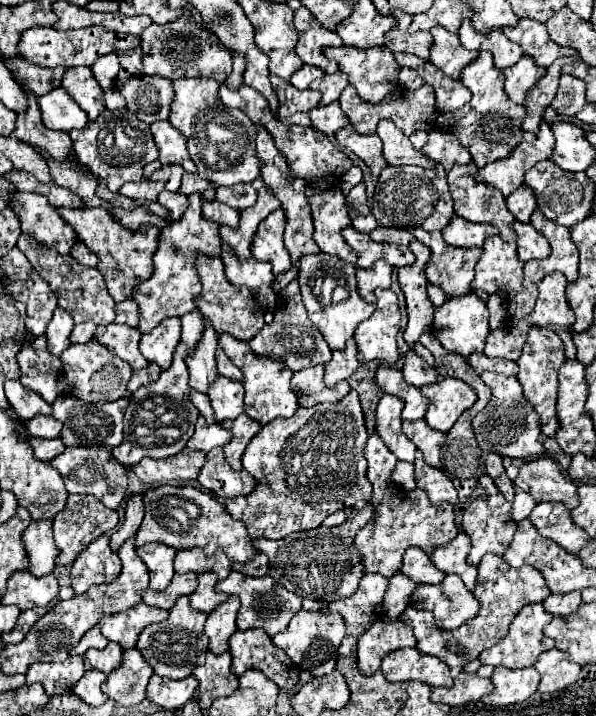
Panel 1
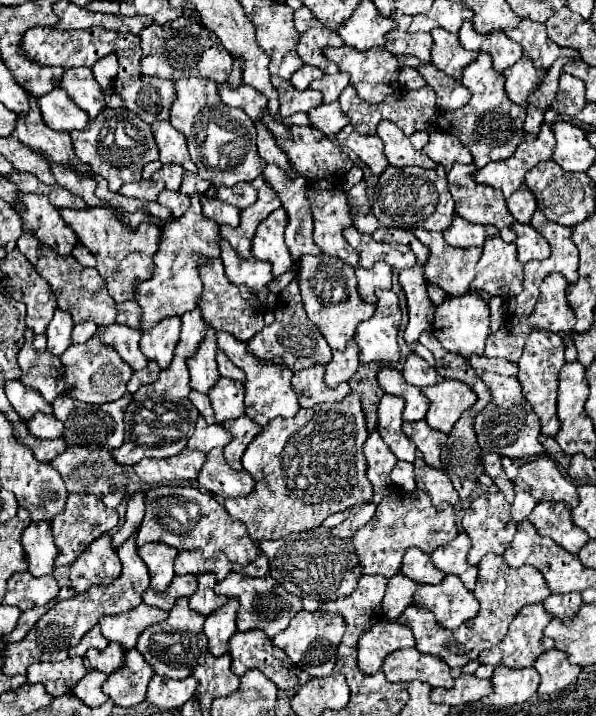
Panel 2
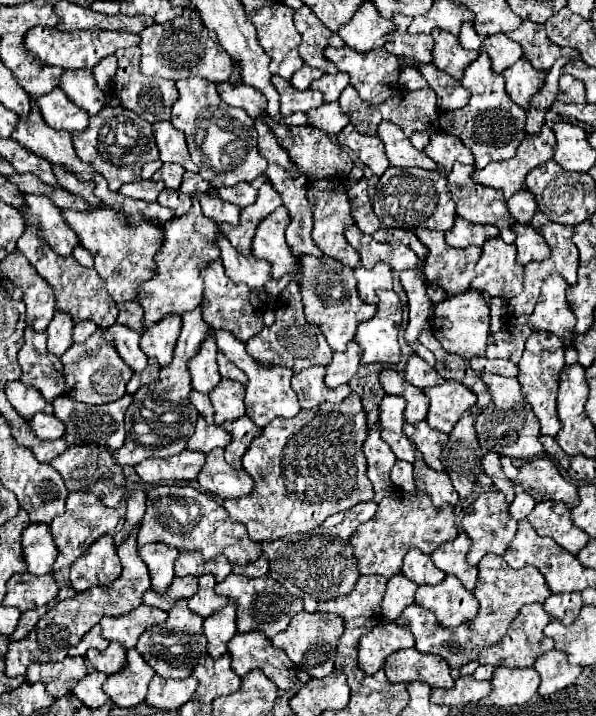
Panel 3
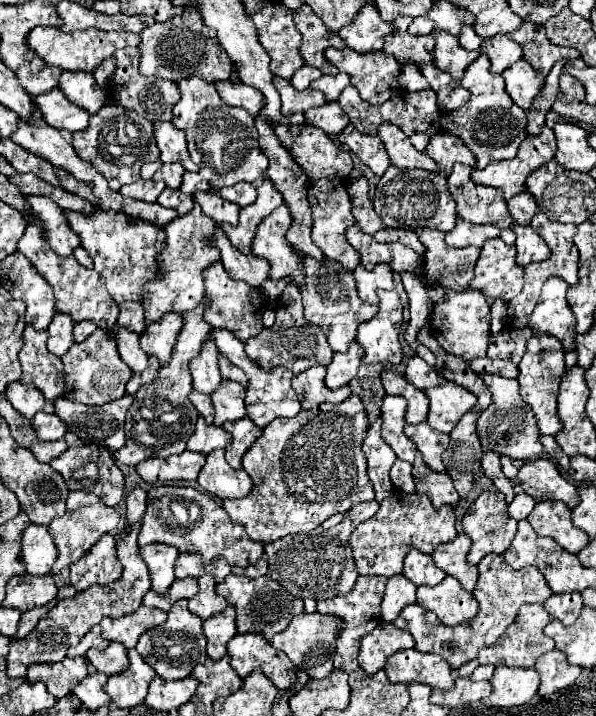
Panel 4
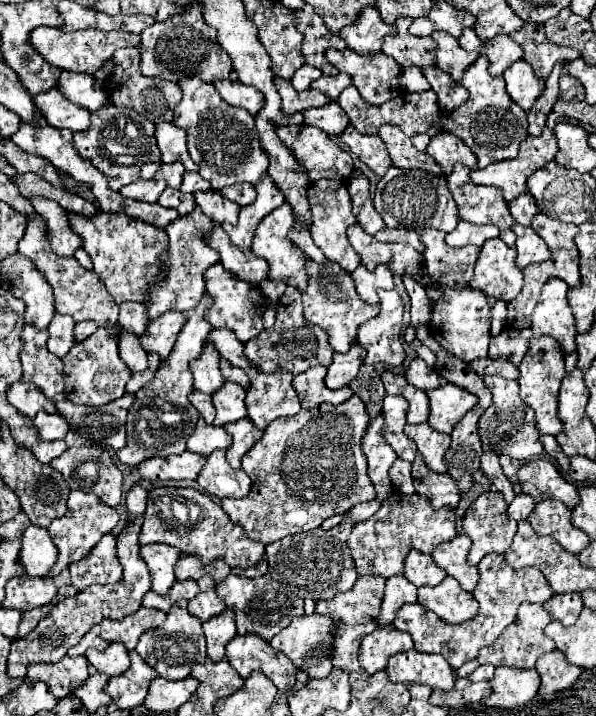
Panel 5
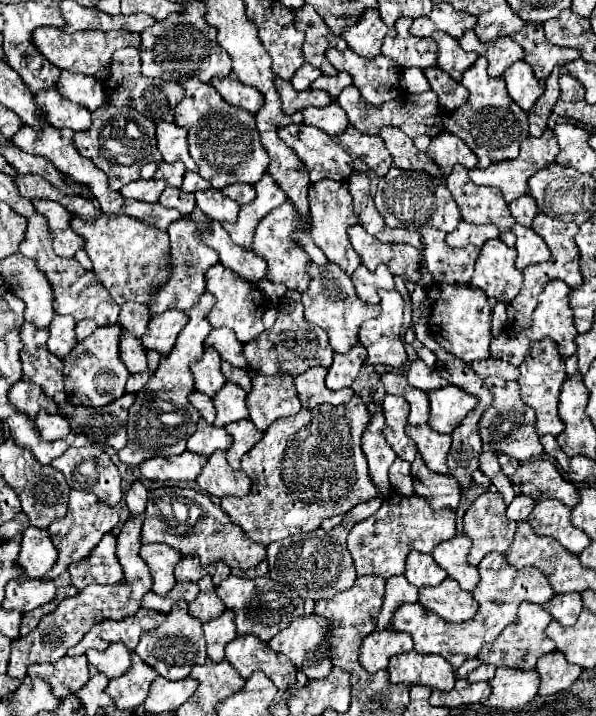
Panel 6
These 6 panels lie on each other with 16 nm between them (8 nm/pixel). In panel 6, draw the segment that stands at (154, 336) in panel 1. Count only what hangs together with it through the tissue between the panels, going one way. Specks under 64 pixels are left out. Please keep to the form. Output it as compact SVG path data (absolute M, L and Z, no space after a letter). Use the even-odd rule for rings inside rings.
M168 310L150 320L148 332L140 338L144 350L160 352L162 358L166 358L180 334L180 330L186 326L188 318L180 310Z

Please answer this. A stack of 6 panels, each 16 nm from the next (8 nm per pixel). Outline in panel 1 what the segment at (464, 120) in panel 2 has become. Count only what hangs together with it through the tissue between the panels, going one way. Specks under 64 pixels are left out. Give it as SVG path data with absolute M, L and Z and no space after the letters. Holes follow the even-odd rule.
M486 50L478 54L476 60L464 66L462 84L472 92L472 100L452 114L438 114L436 128L448 134L454 134L464 148L470 150L472 162L482 168L488 162L504 158L512 152L512 148L522 140L522 120L524 106L516 104L504 92L504 74L496 68L494 56Z

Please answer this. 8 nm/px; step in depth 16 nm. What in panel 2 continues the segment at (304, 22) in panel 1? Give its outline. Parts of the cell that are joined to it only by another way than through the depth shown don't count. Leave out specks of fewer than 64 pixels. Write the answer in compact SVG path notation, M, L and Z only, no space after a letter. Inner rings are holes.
M302 6L300 10L294 12L294 26L300 34L296 52L302 58L302 62L320 68L326 74L336 74L338 72L336 64L332 60L328 60L322 50L326 46L344 46L342 38L336 32L324 28L306 6Z

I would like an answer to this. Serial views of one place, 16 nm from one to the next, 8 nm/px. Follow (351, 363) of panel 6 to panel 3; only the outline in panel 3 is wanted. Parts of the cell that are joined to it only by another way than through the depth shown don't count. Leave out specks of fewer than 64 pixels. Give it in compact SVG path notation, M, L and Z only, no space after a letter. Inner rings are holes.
M352 340L346 352L334 352L332 362L326 366L326 378L324 378L326 386L336 388L348 382L356 374L358 362L360 362L360 346Z

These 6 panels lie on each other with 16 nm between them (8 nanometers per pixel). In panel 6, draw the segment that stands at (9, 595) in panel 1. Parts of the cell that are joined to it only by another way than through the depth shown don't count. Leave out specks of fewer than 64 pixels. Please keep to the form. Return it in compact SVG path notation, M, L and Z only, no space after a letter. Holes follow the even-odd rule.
M18 576L6 584L6 598L4 608L30 612L38 606L52 602L56 596L54 580L30 580L28 576Z

